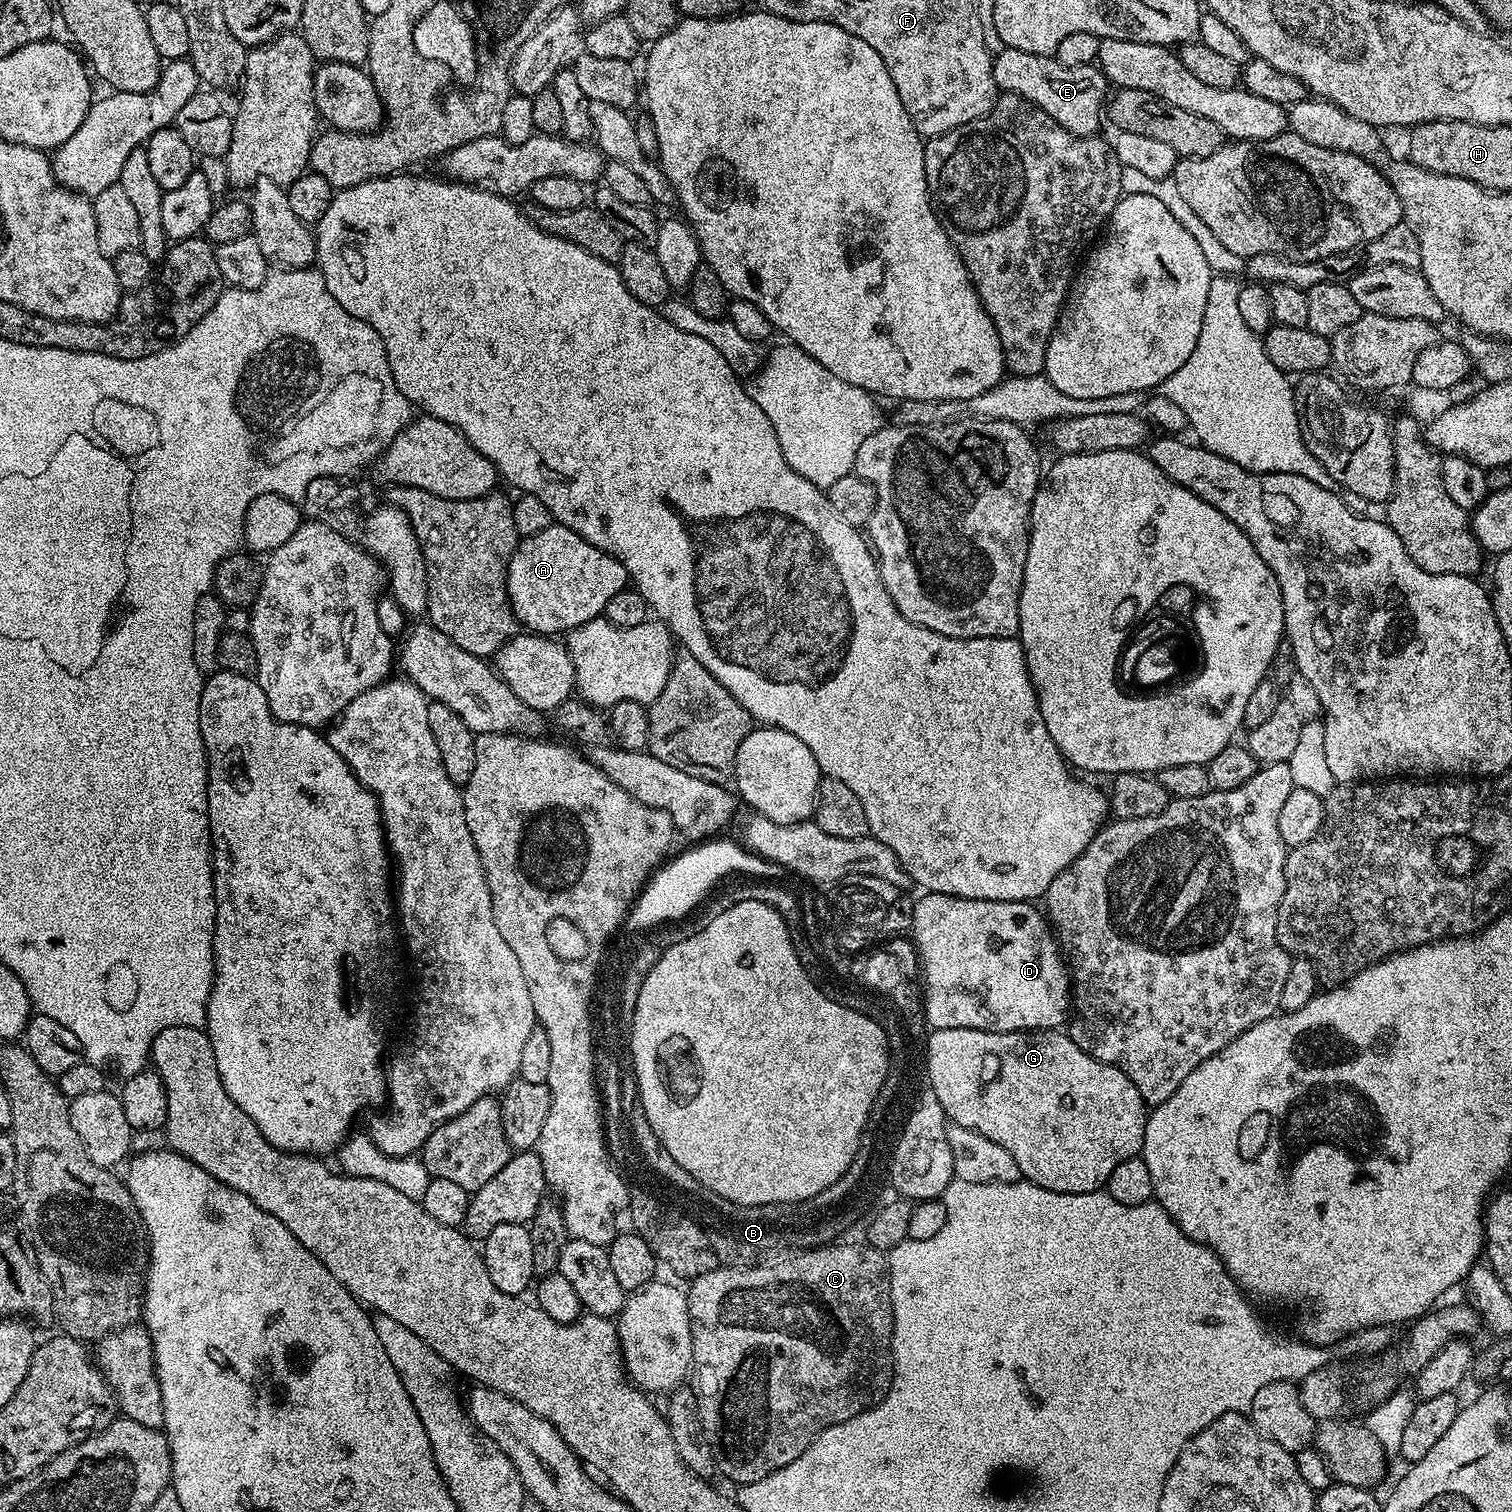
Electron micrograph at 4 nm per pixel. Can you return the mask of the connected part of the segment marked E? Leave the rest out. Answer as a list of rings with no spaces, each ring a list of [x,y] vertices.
[[[1003,47],[992,57],[992,73],[997,89],[1026,98],[1038,106],[1056,124],[1061,124],[1076,136],[1094,136],[1101,130],[1100,119],[1106,116],[1106,101],[1110,96],[1110,85],[1099,67],[1062,66],[1052,56],[1026,54],[1026,50]]]

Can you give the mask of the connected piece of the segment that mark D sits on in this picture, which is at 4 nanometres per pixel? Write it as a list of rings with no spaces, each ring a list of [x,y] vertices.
[[[924,892],[921,897],[912,906],[910,940],[922,969],[922,1005],[929,1029],[973,1028],[987,1032],[1056,1030],[1069,1019],[1070,973],[1049,921],[1035,903],[971,900],[937,892]]]

